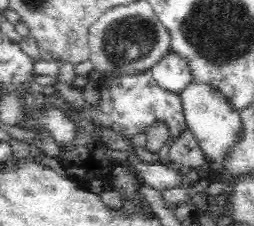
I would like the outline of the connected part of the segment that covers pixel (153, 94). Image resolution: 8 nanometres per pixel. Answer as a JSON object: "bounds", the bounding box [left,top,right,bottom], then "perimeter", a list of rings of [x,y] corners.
{"bounds":[88,71,189,138],"perimeter":[[[150,71],[141,75],[105,78],[100,87],[101,106],[88,107],[88,119],[96,121],[98,125],[106,126],[128,138],[145,133],[152,124],[158,121],[168,127],[172,136],[176,138],[189,130],[181,98],[177,94],[160,88],[154,82]]]}

